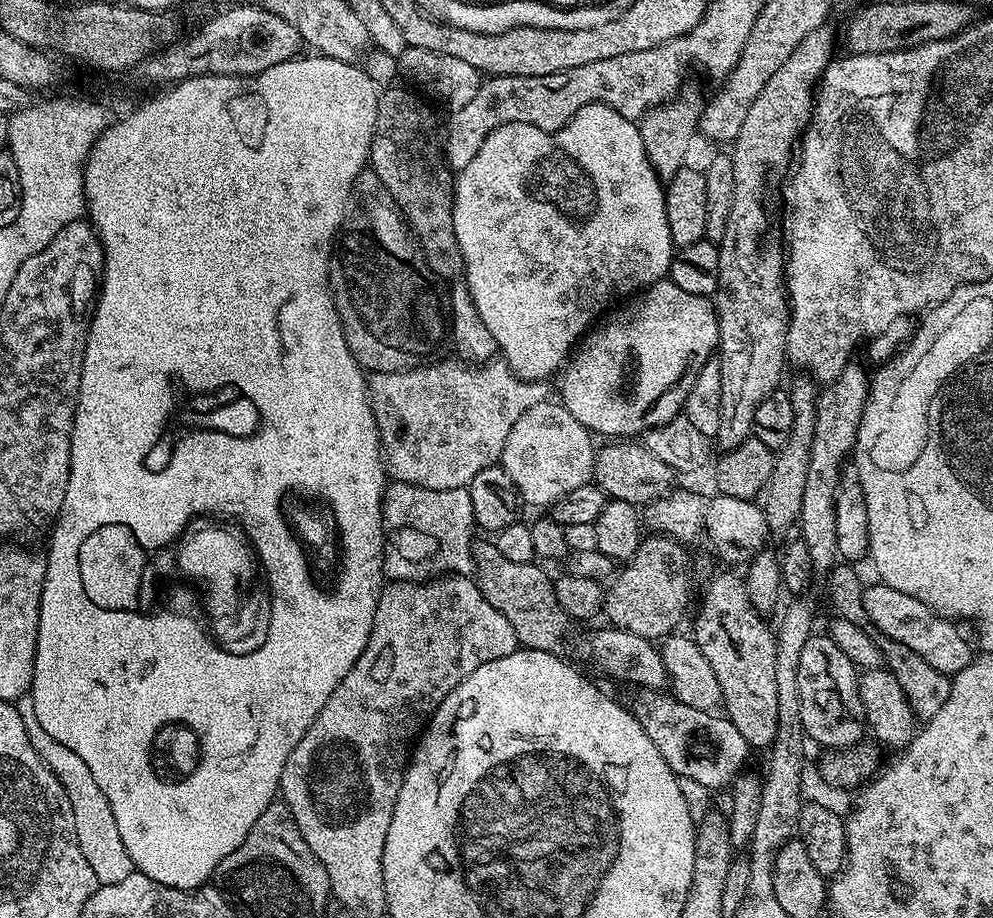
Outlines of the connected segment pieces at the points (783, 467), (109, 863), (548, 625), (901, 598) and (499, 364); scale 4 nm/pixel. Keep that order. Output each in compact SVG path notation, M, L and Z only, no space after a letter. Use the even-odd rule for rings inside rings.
M800 379L804 380L798 381L788 392L790 402L794 406L794 426L790 428L790 438L776 452L774 474L770 478L766 495L762 500L764 517L773 533L784 532L791 524L793 527L799 521L802 498L806 494L806 474L810 470L810 458L812 457L818 388L811 379Z
M25 694L15 701L18 714L22 714L22 722L26 722L26 734L30 734L30 742L34 750L42 758L46 767L56 773L57 778L62 782L66 794L70 798L70 806L74 810L74 834L78 838L78 846L82 850L86 862L94 869L94 878L97 885L113 884L122 882L134 871L130 854L126 854L126 846L122 846L122 838L118 835L118 822L114 822L114 814L110 810L110 802L106 802L106 794L94 782L94 774L86 767L86 762L78 758L62 742L50 738L46 730L38 722L38 714L34 714L34 702L31 695Z
M477 543L472 549L474 579L480 592L514 626L517 641L525 648L543 652L563 653L564 639L568 636L570 618L558 602L553 577L543 572L539 563L510 562L503 554L498 554L495 543Z
M883 582L869 583L864 590L862 606L866 606L866 614L870 617L872 628L876 632L894 638L894 642L902 642L902 646L910 646L916 654L922 654L934 670L946 674L949 678L958 675L974 659L973 645L958 634L955 623L946 616L939 616L930 606L918 602L918 598L910 598L910 594L902 594L902 590L894 590L894 586Z
M493 358L475 366L452 360L407 368L404 372L371 373L368 400L380 431L386 472L393 481L422 486L426 490L467 488L478 470L491 468L499 461L506 438L510 438L510 430L514 430L514 422L518 422L526 410L549 399L547 383L523 380L503 359Z

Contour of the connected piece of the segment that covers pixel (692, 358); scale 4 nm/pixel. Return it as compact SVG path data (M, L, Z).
M665 278L659 280L656 284L649 284L647 288L643 289L642 295L639 298L629 299L627 302L621 303L616 307L613 307L611 311L609 311L607 315L605 315L603 319L601 319L599 323L597 323L595 327L579 341L578 347L571 353L566 367L559 377L559 380L561 379L561 397L559 396L559 399L562 401L564 408L570 410L570 414L574 414L574 418L578 418L578 422L582 422L582 426L597 437L636 438L645 432L649 432L652 428L657 428L666 422L670 422L675 416L681 415L686 398L694 386L694 380L698 378L702 366L706 366L706 362L713 359L714 353L717 351L720 343L718 322L716 321L716 306L709 297L686 294L686 290L678 290L678 286L674 286L672 279Z

